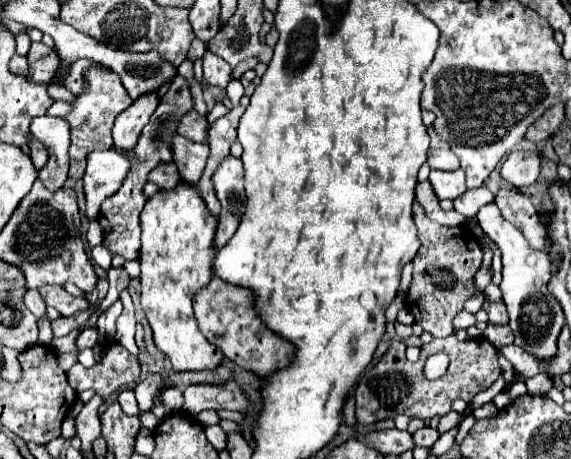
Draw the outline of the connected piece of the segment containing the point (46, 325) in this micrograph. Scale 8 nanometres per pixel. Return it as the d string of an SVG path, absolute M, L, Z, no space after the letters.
M43 317L43 319L39 319L39 339L37 339L37 343L39 345L49 345L51 343L51 323L49 323L49 319L47 317Z

